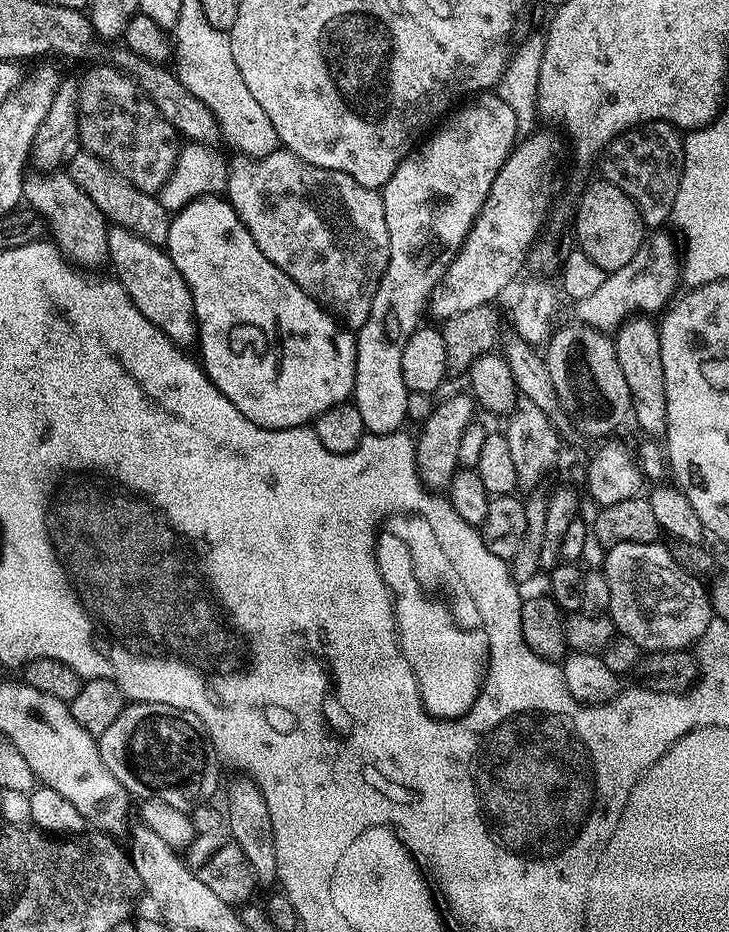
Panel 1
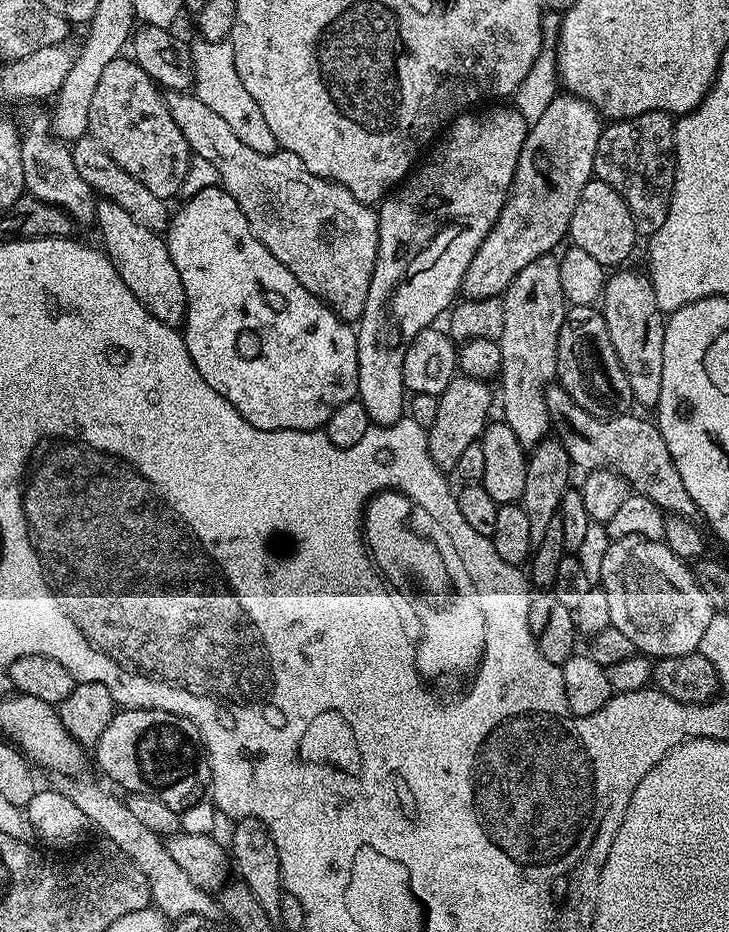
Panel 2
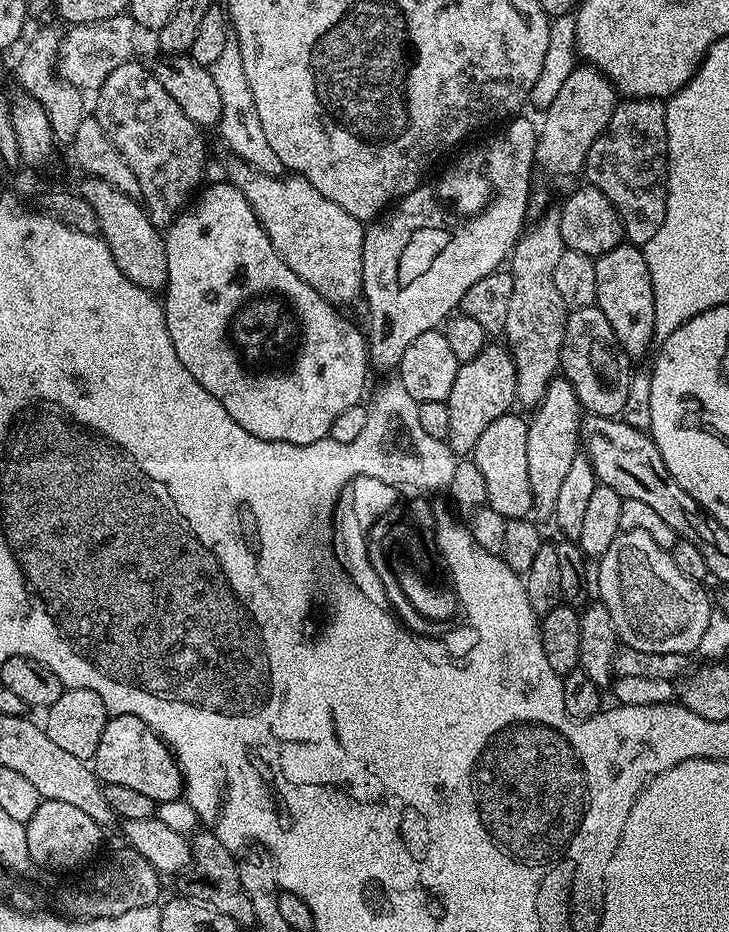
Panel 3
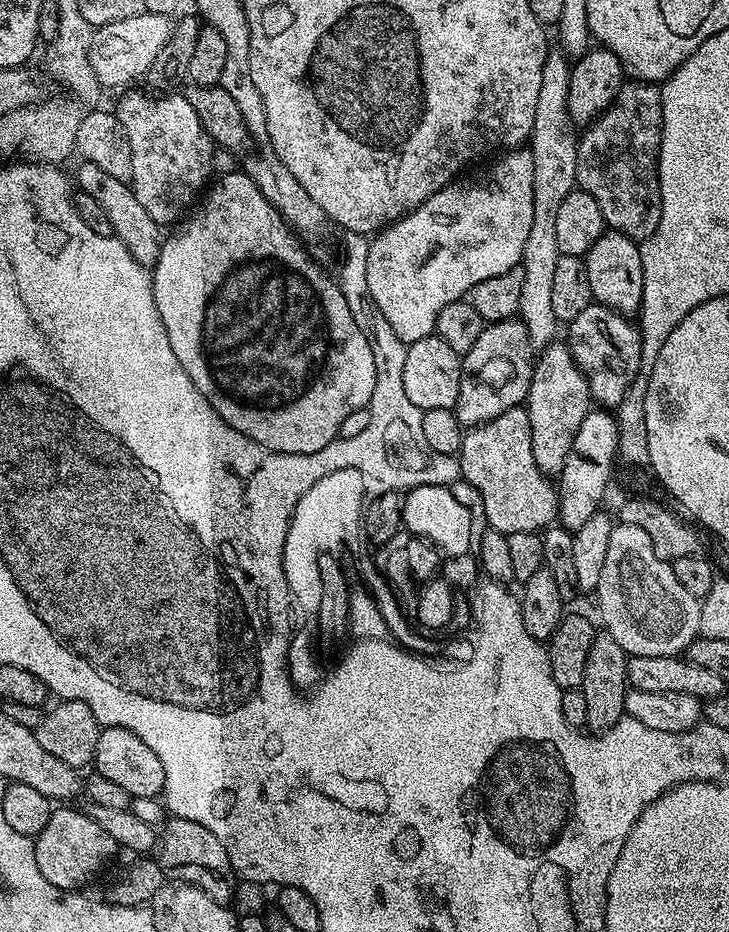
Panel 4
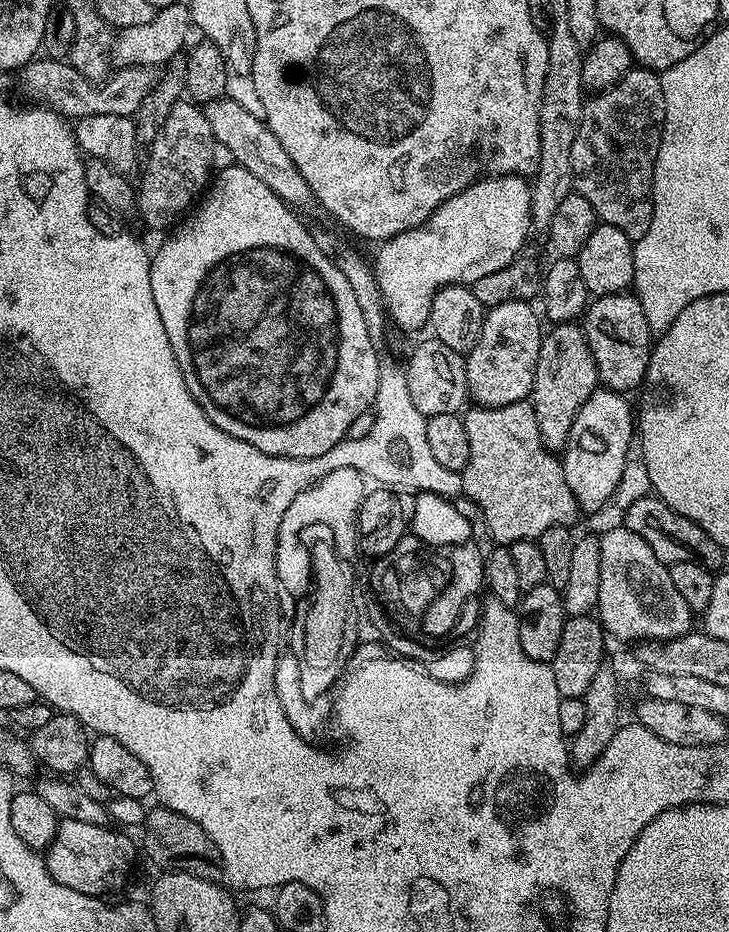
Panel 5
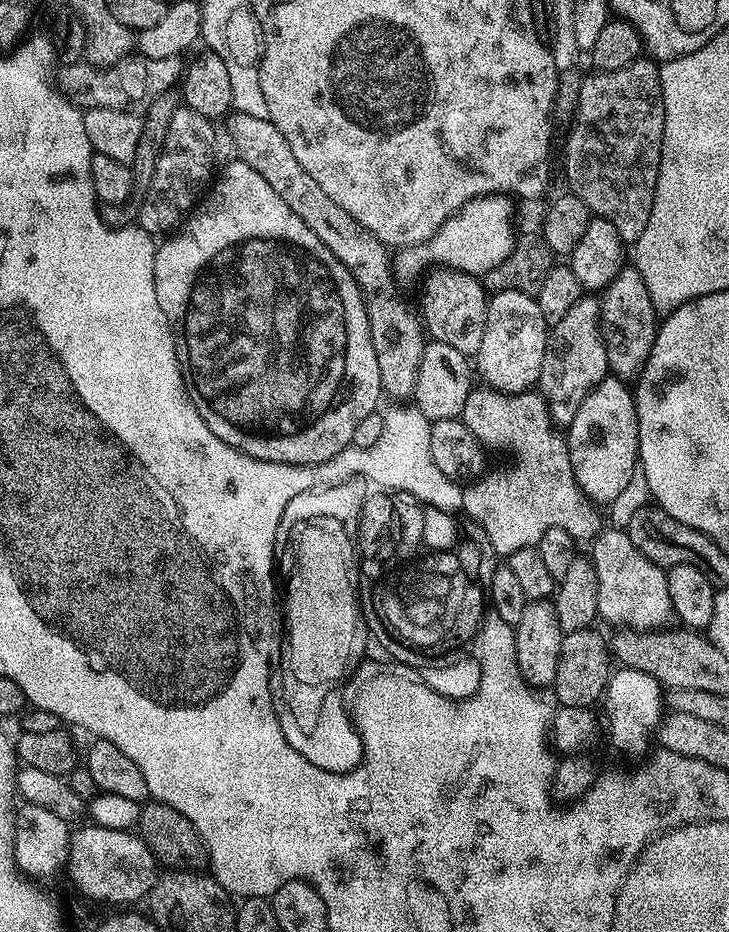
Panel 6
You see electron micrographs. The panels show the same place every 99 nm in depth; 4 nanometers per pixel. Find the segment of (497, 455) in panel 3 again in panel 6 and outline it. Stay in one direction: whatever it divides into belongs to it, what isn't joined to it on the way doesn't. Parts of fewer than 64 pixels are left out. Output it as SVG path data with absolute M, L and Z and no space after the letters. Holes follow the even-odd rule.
M489 386L473 387L462 419L481 444L489 449L509 448L516 455L509 472L485 475L469 483L462 494L463 515L486 530L487 544L497 557L507 558L514 550L535 546L551 528L566 530L578 542L591 542L600 535L601 509L578 486L565 433L554 423L539 391L500 392Z

